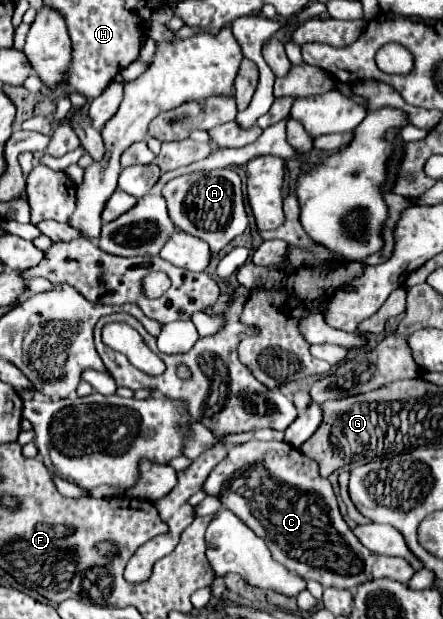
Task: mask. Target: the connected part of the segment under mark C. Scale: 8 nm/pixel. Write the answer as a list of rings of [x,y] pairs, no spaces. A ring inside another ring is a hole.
[[[250,440],[242,446],[234,446],[228,450],[228,456],[224,462],[220,462],[204,482],[202,490],[208,496],[216,496],[224,508],[228,508],[232,514],[236,514],[256,536],[260,536],[268,550],[272,552],[274,560],[286,566],[288,570],[296,572],[304,580],[316,580],[324,588],[344,588],[352,590],[368,580],[378,580],[378,578],[392,578],[400,580],[406,584],[414,570],[412,566],[402,560],[402,558],[392,558],[392,556],[376,556],[374,552],[368,552],[352,530],[346,526],[340,510],[336,496],[332,492],[332,486],[326,478],[318,474],[318,464],[316,460],[304,456],[296,448],[292,448],[286,442],[260,442],[260,440]]]

